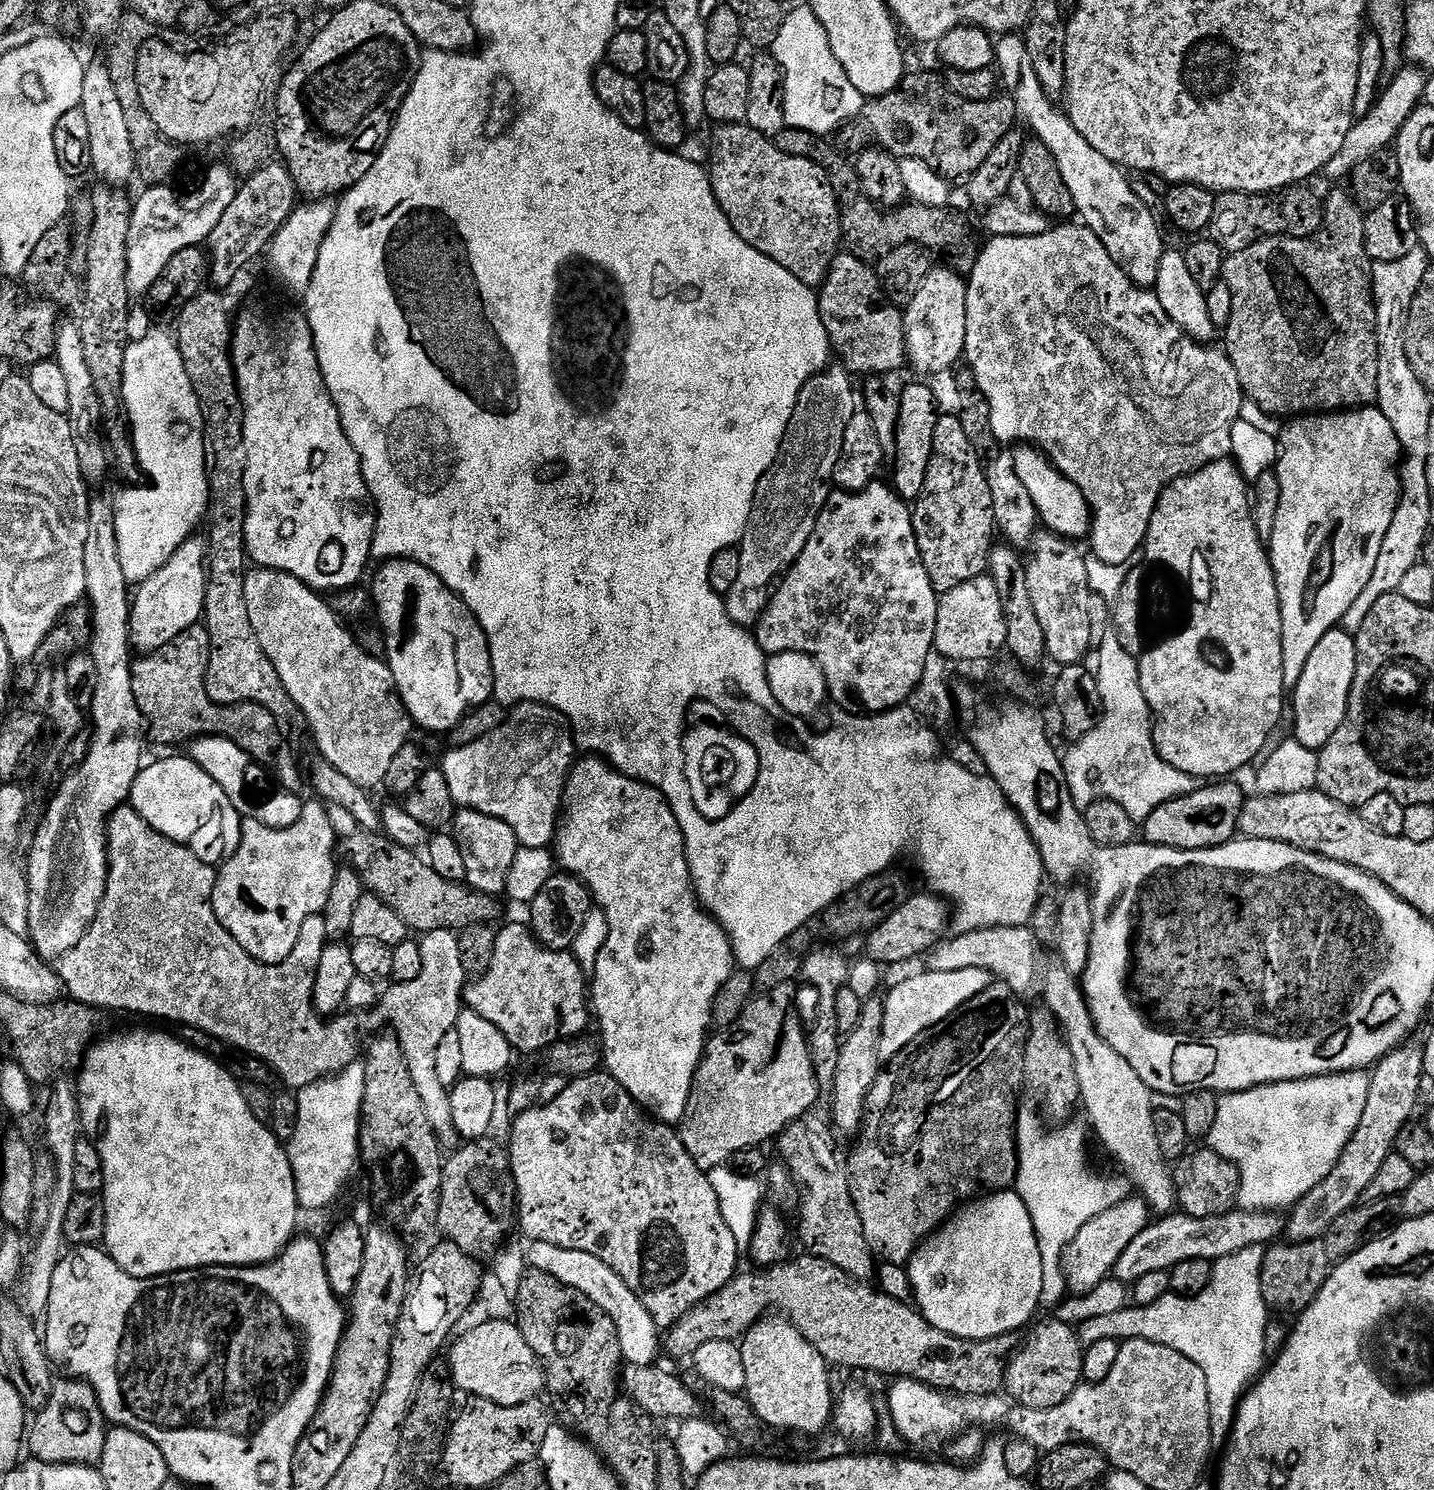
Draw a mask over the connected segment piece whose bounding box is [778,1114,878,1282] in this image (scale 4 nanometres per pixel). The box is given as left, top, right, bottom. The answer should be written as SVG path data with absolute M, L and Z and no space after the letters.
M809 1114L798 1118L778 1137L779 1159L787 1166L789 1174L794 1178L794 1182L800 1190L800 1207L798 1209L800 1240L808 1247L805 1249L811 1255L838 1266L838 1270L846 1270L846 1274L850 1274L856 1280L868 1282L875 1277L878 1261L868 1248L866 1234L862 1230L862 1218L858 1218L858 1210L854 1206L854 1198L848 1181L846 1156L845 1153L840 1153L840 1148L836 1145L838 1136L833 1125L825 1117L824 1121L822 1117L816 1115Z

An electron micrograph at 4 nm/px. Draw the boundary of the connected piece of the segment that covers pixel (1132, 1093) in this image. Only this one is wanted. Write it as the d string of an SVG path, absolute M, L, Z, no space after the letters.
M1025 926L1022 928L983 928L982 930L974 930L973 932L961 932L959 934L953 935L951 938L945 938L945 939L941 940L940 943L937 944L936 947L933 948L931 952L927 953L926 961L928 960L927 967L929 969L931 969L931 971L934 971L934 972L957 972L958 970L986 970L987 972L992 973L993 977L995 977L995 979L997 981L1005 980L1005 982L1008 983L1009 986L1012 987L1013 990L1016 991L1017 994L1020 996L1036 996L1036 995L1040 994L1041 998L1044 999L1043 1007L1045 1009L1047 1009L1047 1011L1051 1012L1052 1016L1056 1019L1056 1023L1059 1024L1060 1030L1064 1034L1064 1041L1067 1042L1067 1044L1070 1046L1070 1054L1072 1054L1074 1056L1074 1074L1078 1074L1078 1086L1080 1087L1080 1104L1082 1105L1082 1108L1085 1108L1085 1110L1088 1111L1088 1120L1090 1123L1092 1123L1092 1128L1093 1128L1093 1129L1091 1128L1091 1131L1094 1133L1094 1136L1095 1136L1094 1131L1096 1131L1096 1136L1098 1139L1100 1139L1101 1146L1104 1147L1105 1150L1108 1151L1109 1154L1112 1155L1113 1158L1116 1159L1118 1163L1120 1163L1121 1169L1119 1168L1119 1171L1121 1173L1123 1173L1123 1175L1126 1177L1129 1185L1131 1185L1131 1187L1133 1189L1135 1189L1135 1191L1136 1191L1136 1188L1138 1191L1140 1191L1137 1193L1139 1193L1139 1195L1143 1198L1143 1200L1146 1201L1146 1203L1148 1203L1149 1209L1151 1209L1151 1211L1153 1213L1160 1212L1160 1213L1156 1213L1156 1214L1171 1213L1173 1211L1173 1209L1175 1209L1177 1207L1176 1187L1174 1186L1174 1182L1172 1181L1172 1168L1170 1167L1169 1161L1165 1160L1164 1155L1162 1154L1161 1148L1158 1147L1158 1137L1156 1136L1156 1133L1154 1131L1154 1114L1156 1113L1156 1109L1153 1108L1152 1104L1151 1104L1151 1098L1153 1095L1153 1091L1152 1091L1152 1089L1150 1089L1146 1086L1146 1082L1142 1082L1142 1078L1138 1078L1138 1073L1135 1072L1134 1066L1130 1066L1130 1062L1126 1062L1126 1058L1122 1058L1122 1054L1118 1054L1118 1050L1114 1050L1112 1047L1110 1047L1109 1044L1107 1044L1107 1042L1104 1041L1104 1039L1098 1034L1098 1032L1096 1030L1096 1024L1093 1023L1092 1015L1090 1014L1090 1010L1088 1009L1088 1001L1084 999L1084 994L1083 994L1081 985L1078 983L1077 977L1074 977L1068 973L1068 971L1066 970L1066 966L1063 964L1063 962L1060 961L1059 958L1057 958L1055 955L1047 956L1047 954L1044 953L1043 950L1040 949L1040 947L1042 947L1042 941L1041 941L1040 937L1037 936L1036 933L1032 931L1031 927Z

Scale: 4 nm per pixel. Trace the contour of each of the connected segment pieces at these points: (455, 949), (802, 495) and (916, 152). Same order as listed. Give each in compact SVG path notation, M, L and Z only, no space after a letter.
M451 928L434 930L433 932L425 931L424 940L419 941L422 950L422 974L414 978L414 982L402 982L401 984L393 983L392 989L388 993L383 993L379 1001L379 1011L384 1011L384 1016L393 1024L394 1035L400 1041L404 1057L410 1070L410 1078L414 1078L414 1086L418 1086L418 1098L422 1098L422 1106L430 1118L430 1126L436 1131L441 1145L448 1146L451 1140L457 1139L454 1118L450 1110L450 1098L448 1097L449 1089L438 1082L437 1060L438 1042L447 1032L453 1031L456 1026L456 1020L460 1017L462 1011L462 993L466 987L466 973L462 966L462 954L460 953L459 935Z
M829 366L816 376L811 376L798 394L798 402L794 406L790 426L786 426L786 434L778 450L778 458L774 466L770 466L770 470L766 470L766 474L760 479L758 490L754 494L748 528L738 545L742 558L738 582L734 582L734 586L724 597L724 609L739 628L755 629L764 617L774 585L796 563L802 550L806 550L806 542L810 542L810 534L814 534L816 523L826 506L828 496L834 491L832 478L834 466L838 466L838 458L842 454L846 426L850 426L850 418L854 418L854 414L858 411L858 388L857 385L856 388L852 385L852 380L854 381L853 373L847 368Z
M909 71L893 92L869 99L860 113L843 125L843 147L849 153L859 154L866 148L879 145L899 161L921 160L945 180L964 182L979 170L982 162L989 159L990 150L994 150L994 146L998 146L998 142L1002 142L1002 138L1013 131L1015 124L1012 123L1017 123L1017 120L1016 103L1007 94L997 94L982 102L970 102L966 98L958 98L958 94L954 94L954 90L950 90L947 83L941 77L939 80L934 73Z

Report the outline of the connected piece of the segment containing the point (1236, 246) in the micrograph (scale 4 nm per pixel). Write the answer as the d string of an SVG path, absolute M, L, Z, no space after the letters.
M1308 186L1281 188L1279 192L1222 192L1216 197L1216 209L1210 225L1210 238L1224 253L1231 254L1246 250L1246 246L1254 246L1254 242L1264 240L1268 236L1306 238L1320 231L1324 223L1324 200L1316 197Z

